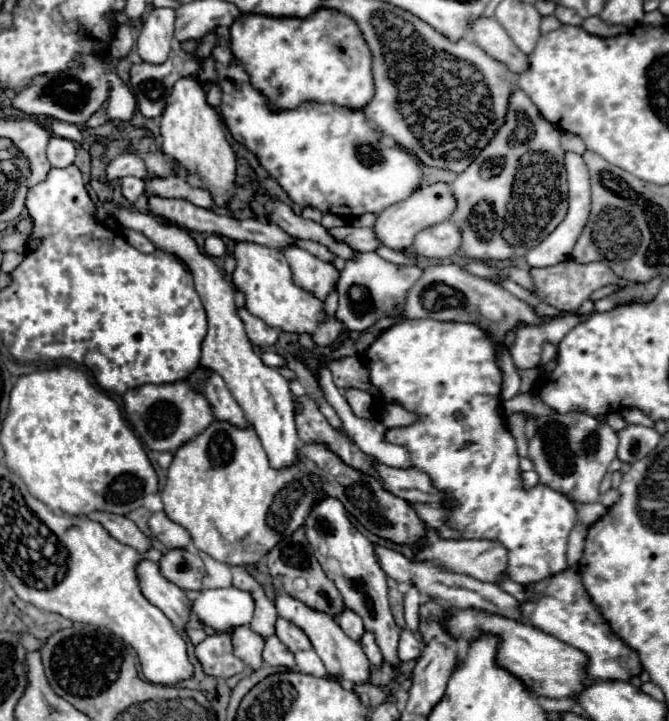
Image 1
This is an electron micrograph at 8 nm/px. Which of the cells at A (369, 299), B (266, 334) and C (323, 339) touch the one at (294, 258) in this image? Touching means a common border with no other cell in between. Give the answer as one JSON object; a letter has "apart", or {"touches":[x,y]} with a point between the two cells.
{"A":{"touches":[337,279]},"B":"apart","C":{"touches":[297,285]}}

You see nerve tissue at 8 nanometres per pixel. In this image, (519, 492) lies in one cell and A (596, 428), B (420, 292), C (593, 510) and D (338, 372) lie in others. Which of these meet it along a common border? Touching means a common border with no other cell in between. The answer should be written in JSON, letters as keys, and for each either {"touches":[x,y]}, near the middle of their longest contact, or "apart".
{"A":{"touches":[558,491]},"B":{"touches":[478,327]},"C":{"touches":[576,511]},"D":{"touches":[368,376]}}

